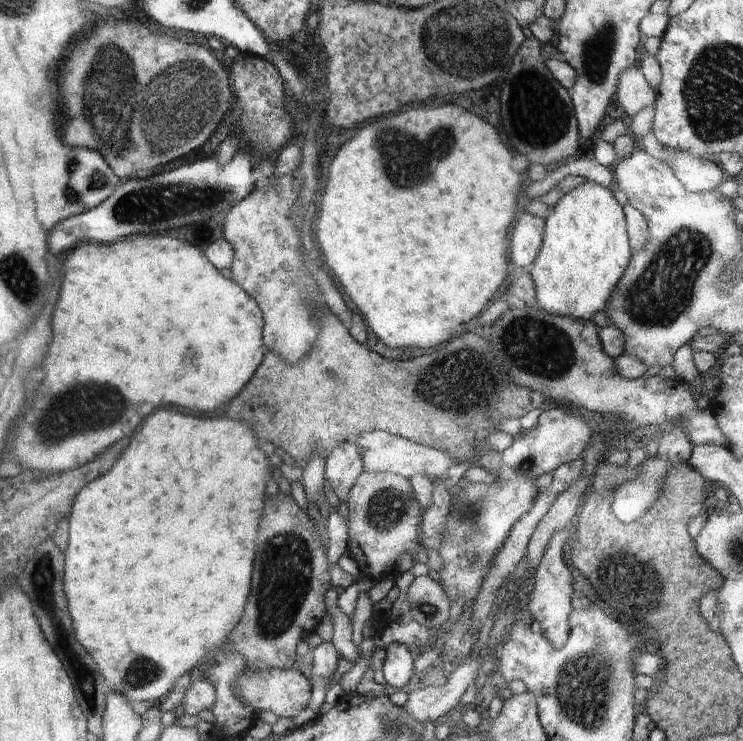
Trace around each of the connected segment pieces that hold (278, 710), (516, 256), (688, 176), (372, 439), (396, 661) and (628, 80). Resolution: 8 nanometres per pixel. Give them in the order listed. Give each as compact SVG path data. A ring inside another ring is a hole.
M267 669L266 671L249 671L238 677L234 684L234 692L243 705L250 705L257 711L270 711L277 717L295 718L305 708L308 708L313 696L311 680L304 674L292 669Z
M516 212L514 226L510 229L510 258L514 267L532 264L541 248L545 222L538 217Z
M670 149L670 151L669 156L663 156L660 161L671 170L675 179L688 192L717 190L717 184L725 180L723 172L715 162L695 157L678 149Z
M368 431L358 437L358 444L366 471L391 472L407 479L418 473L429 478L441 478L451 466L458 463L458 459L449 451L421 445L386 431Z
M404 643L389 644L382 671L385 684L394 688L403 688L413 678L415 658Z
M635 65L617 76L615 96L624 113L631 117L644 106L654 106L656 102L655 92L649 88Z

